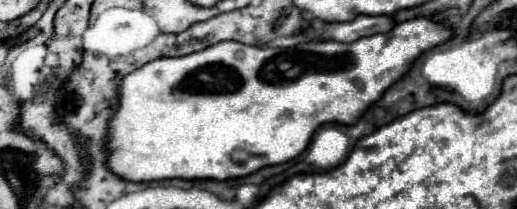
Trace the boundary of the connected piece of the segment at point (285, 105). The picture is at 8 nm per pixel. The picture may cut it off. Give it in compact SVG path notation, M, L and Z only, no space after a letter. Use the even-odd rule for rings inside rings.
M418 17L414 21L404 21L398 23L390 33L386 35L374 35L374 37L362 37L358 41L352 43L342 43L342 41L310 41L310 43L298 43L294 47L288 49L278 49L278 47L256 47L256 45L244 45L238 41L222 41L218 45L206 47L198 53L190 53L186 57L162 57L156 61L150 61L146 65L142 65L140 69L136 69L134 73L126 75L122 79L122 89L120 89L120 107L116 111L116 115L110 121L110 139L108 139L108 151L110 151L110 159L108 165L114 173L118 173L120 177L128 179L128 181L160 181L160 179L216 179L216 181L224 181L224 179L234 179L234 177L246 177L262 167L268 165L280 165L286 163L294 157L298 157L310 143L310 137L314 135L314 131L324 125L324 123L342 123L342 125L354 125L366 111L370 105L374 105L378 99L382 99L382 95L398 81L402 79L408 69L412 67L412 63L428 49L442 45L446 41L450 41L454 37L452 29L448 27L446 21L438 21L438 25L434 25L434 21L418 21ZM234 149L244 149L248 151L248 161L246 163L234 163L230 153Z

